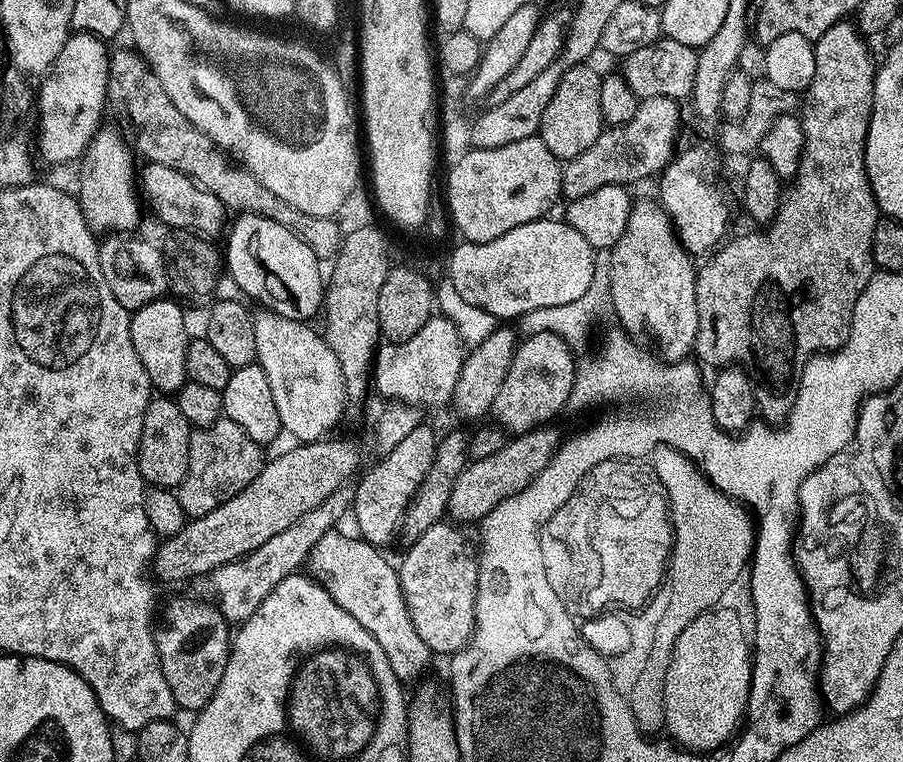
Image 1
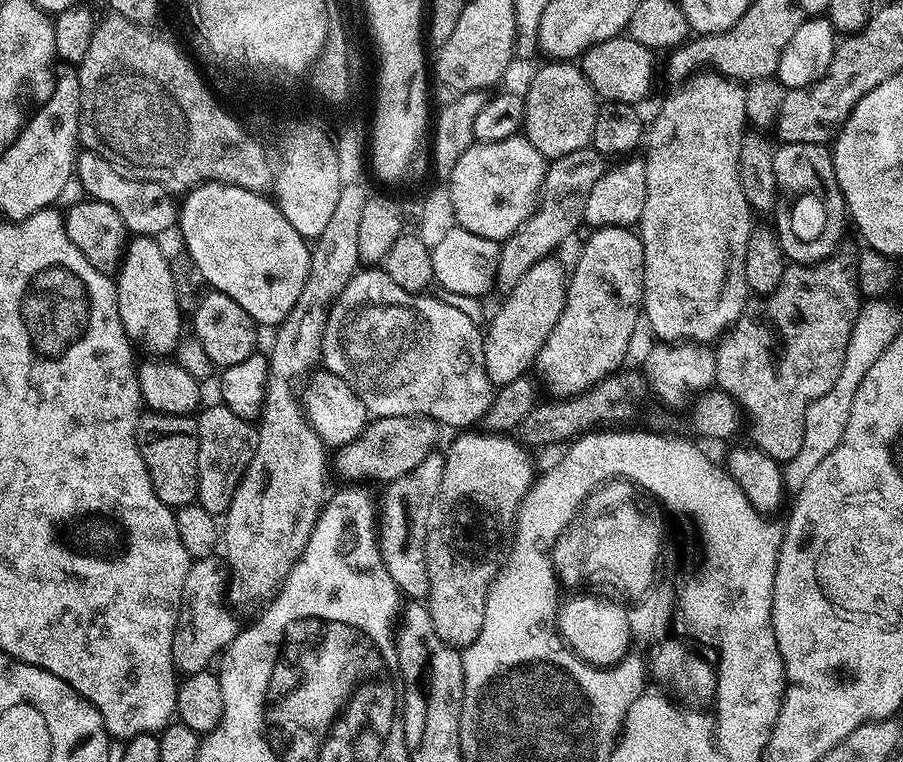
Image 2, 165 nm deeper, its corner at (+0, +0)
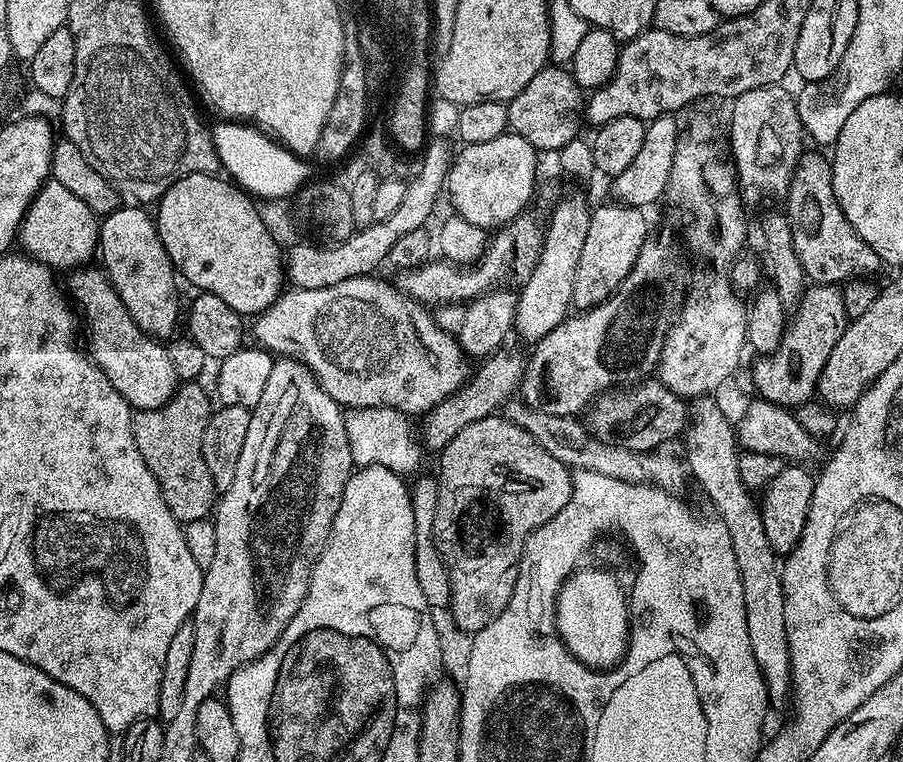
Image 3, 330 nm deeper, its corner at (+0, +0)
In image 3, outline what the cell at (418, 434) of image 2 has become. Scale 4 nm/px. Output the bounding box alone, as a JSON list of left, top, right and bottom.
[422,351,526,453]

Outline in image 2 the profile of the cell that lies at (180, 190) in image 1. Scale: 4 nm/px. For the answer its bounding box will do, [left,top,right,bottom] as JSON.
[75,150,178,237]

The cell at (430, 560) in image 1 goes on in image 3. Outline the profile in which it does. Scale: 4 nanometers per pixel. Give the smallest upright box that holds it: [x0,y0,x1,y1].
[432,414,572,634]

